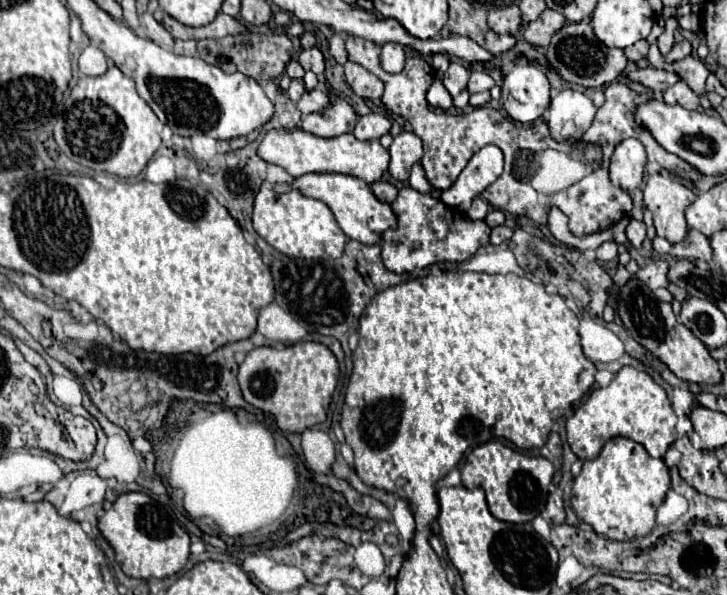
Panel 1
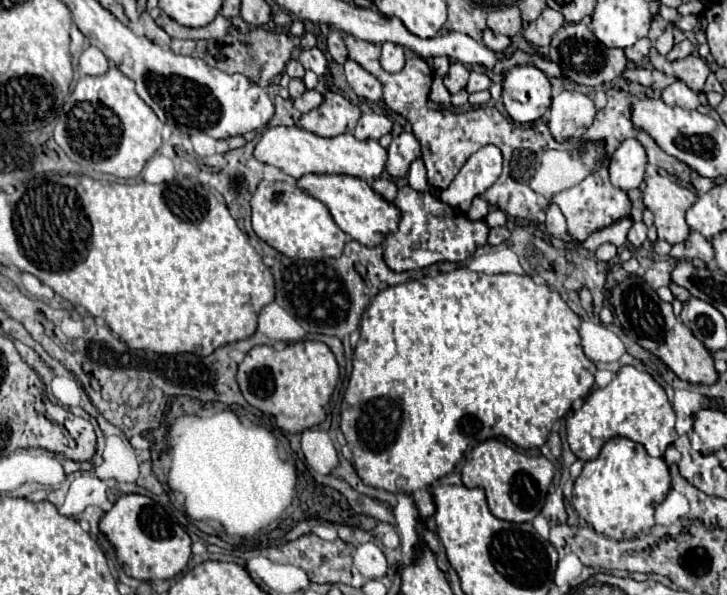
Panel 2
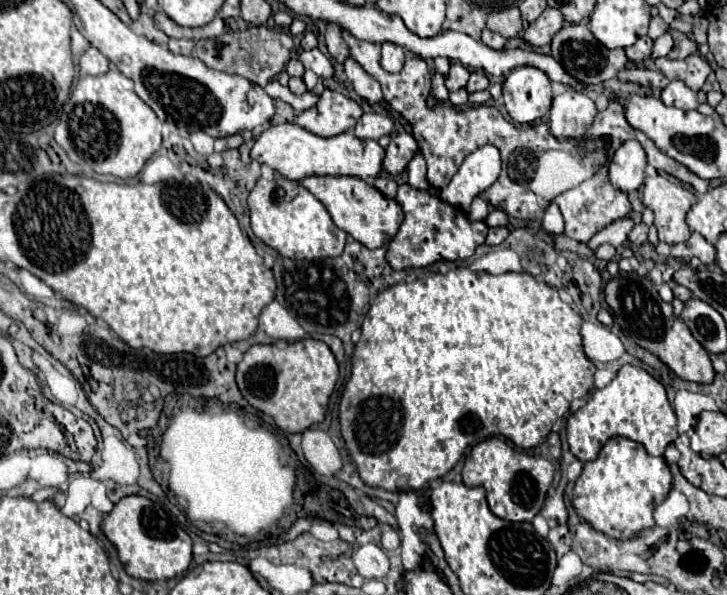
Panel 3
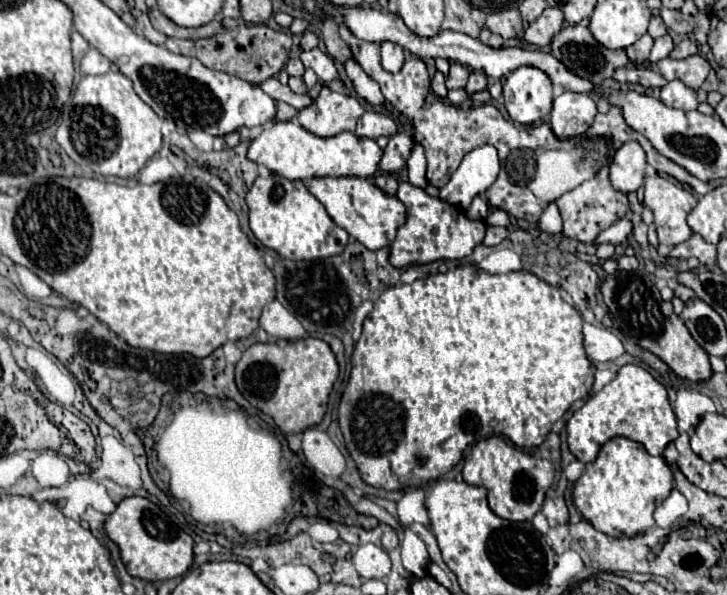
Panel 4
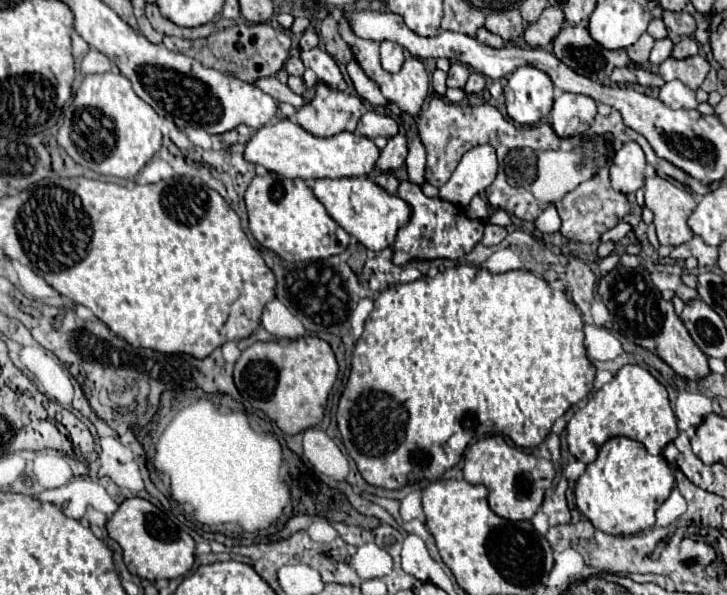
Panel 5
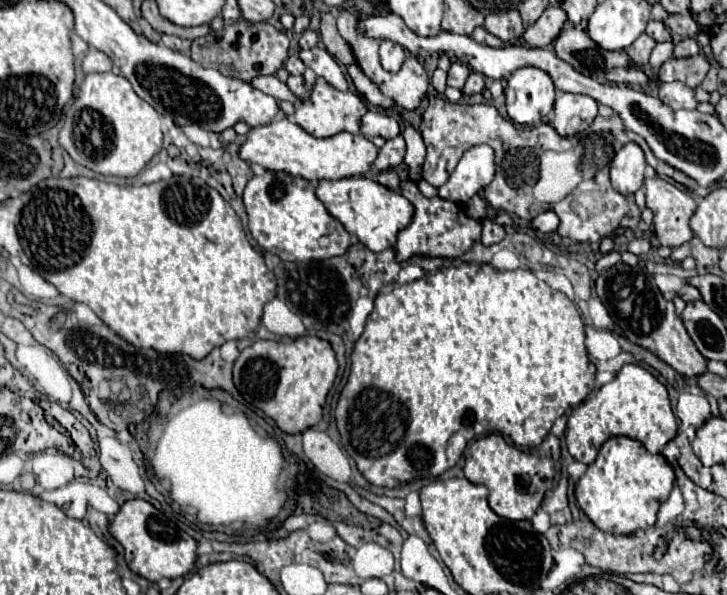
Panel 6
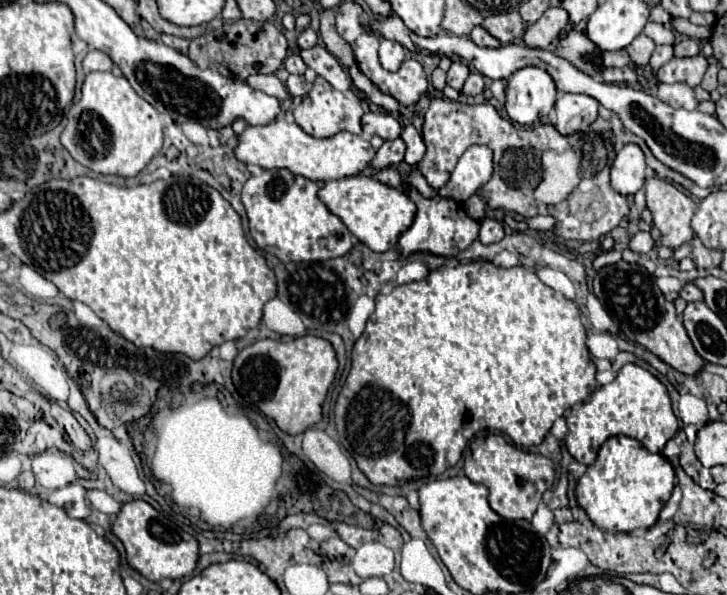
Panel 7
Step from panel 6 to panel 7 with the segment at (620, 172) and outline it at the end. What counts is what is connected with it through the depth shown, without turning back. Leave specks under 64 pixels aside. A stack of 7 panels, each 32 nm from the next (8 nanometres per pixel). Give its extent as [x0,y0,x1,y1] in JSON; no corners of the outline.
[610,144,644,196]

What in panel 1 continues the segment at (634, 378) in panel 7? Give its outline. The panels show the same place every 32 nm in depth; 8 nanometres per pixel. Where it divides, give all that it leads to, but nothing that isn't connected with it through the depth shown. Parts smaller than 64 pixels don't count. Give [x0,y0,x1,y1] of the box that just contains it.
[566,366,678,460]

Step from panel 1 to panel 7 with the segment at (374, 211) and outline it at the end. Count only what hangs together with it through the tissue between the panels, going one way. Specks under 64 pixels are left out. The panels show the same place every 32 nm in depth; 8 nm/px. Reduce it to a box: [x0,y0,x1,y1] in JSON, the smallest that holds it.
[318,174,416,252]

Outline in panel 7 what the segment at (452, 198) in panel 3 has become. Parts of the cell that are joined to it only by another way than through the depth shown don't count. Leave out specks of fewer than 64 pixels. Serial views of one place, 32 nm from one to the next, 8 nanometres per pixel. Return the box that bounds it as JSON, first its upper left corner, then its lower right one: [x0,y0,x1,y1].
[438,146,492,202]

